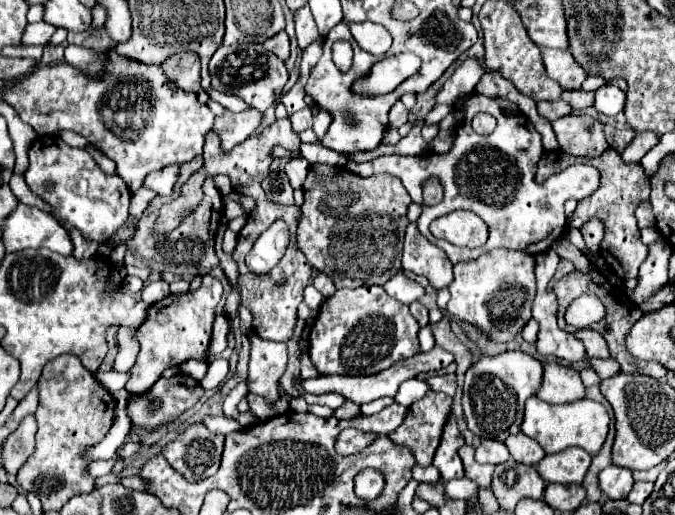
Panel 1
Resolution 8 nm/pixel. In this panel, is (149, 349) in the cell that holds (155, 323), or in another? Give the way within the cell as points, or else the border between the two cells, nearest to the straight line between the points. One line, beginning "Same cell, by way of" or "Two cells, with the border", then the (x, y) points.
Same cell, by way of (152, 336)

